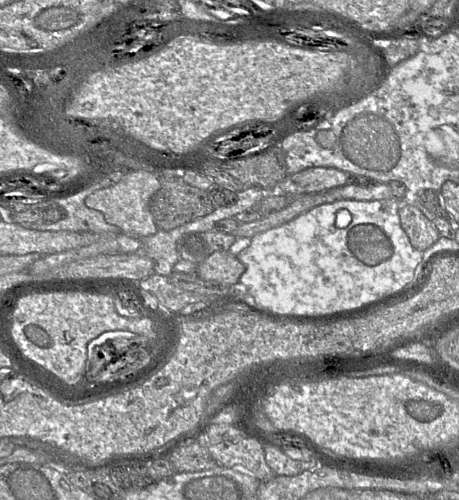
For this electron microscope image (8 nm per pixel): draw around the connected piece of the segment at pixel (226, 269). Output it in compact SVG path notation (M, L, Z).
M216 251L198 264L196 274L203 280L237 285L245 266L229 251Z

